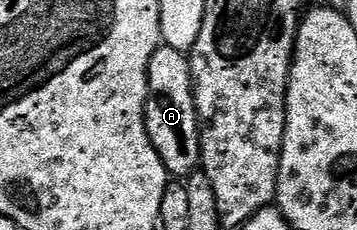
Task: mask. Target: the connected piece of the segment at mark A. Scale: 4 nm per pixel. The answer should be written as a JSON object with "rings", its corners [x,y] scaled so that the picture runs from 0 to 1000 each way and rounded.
{"rings":[[[454,187],[429,239],[417,278],[417,426],[406,452],[406,548],[412,587],[457,691],[465,743],[487,774],[518,778],[563,709],[563,522],[552,513],[552,470],[541,426],[541,330],[529,304],[527,243],[510,217],[485,213]]]}

